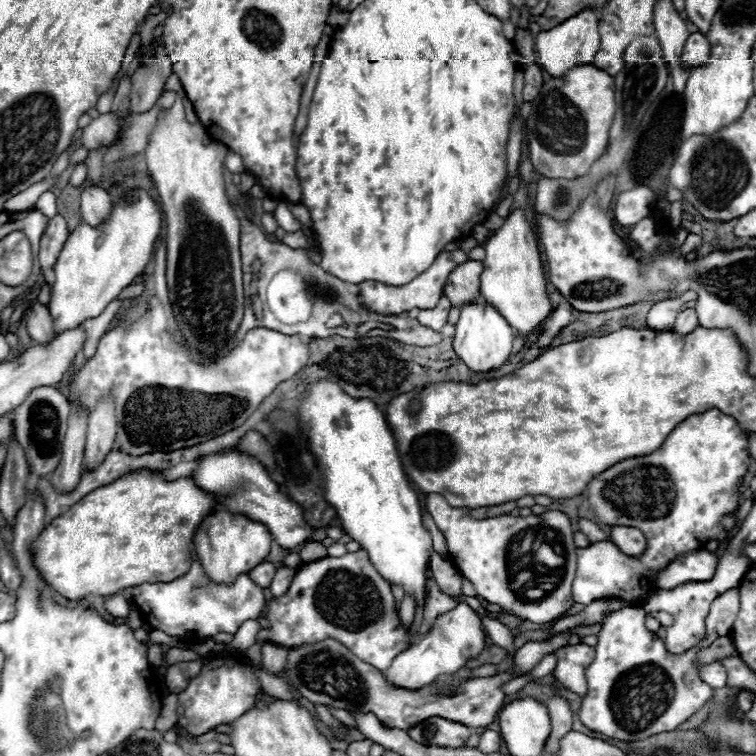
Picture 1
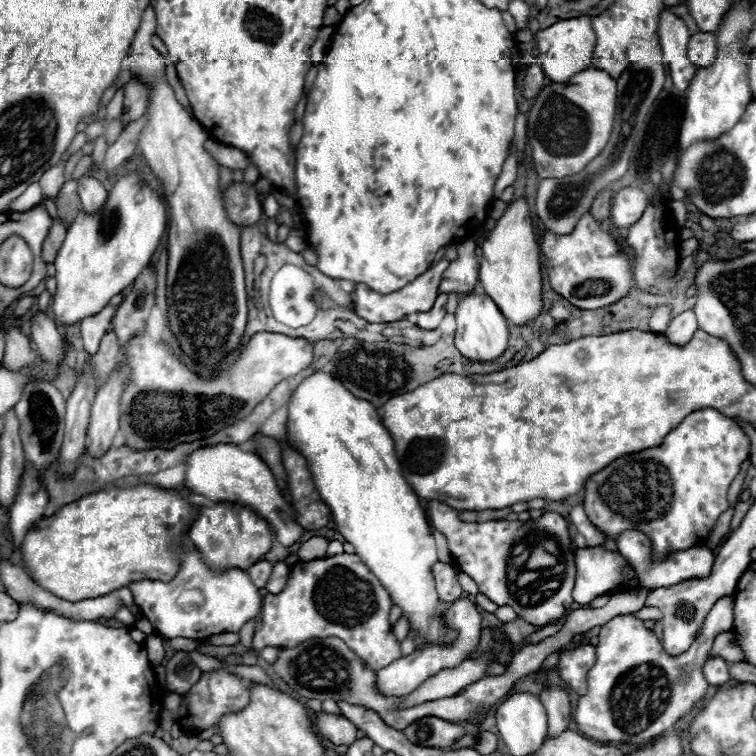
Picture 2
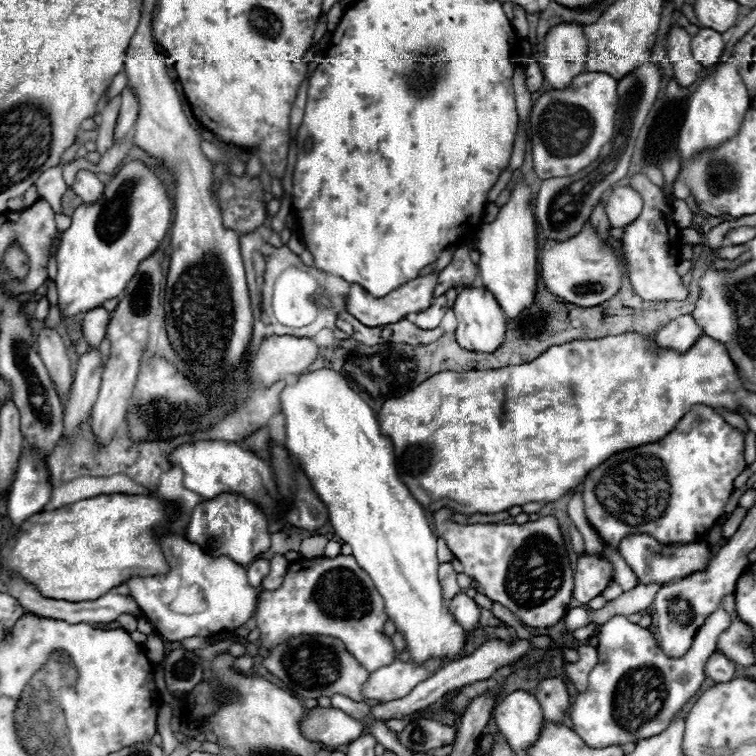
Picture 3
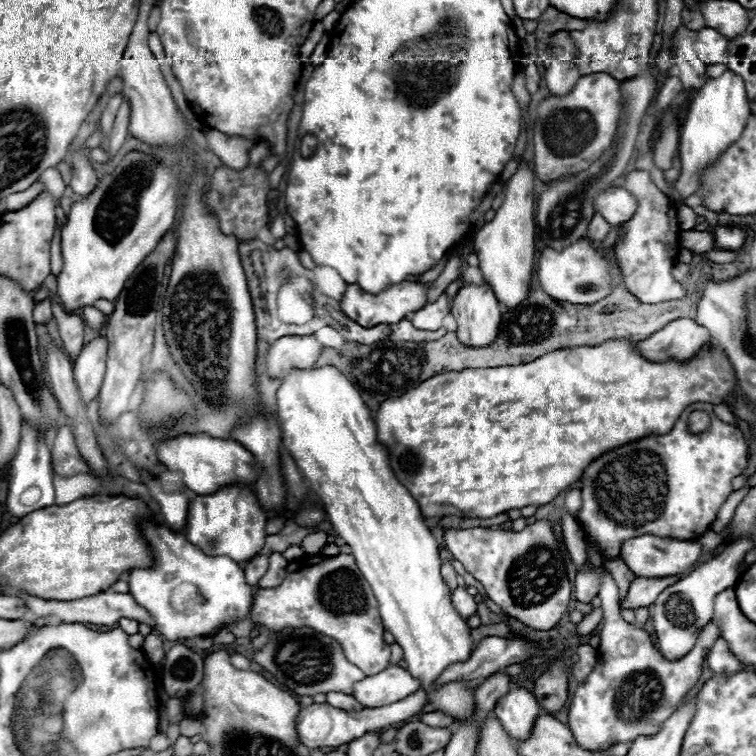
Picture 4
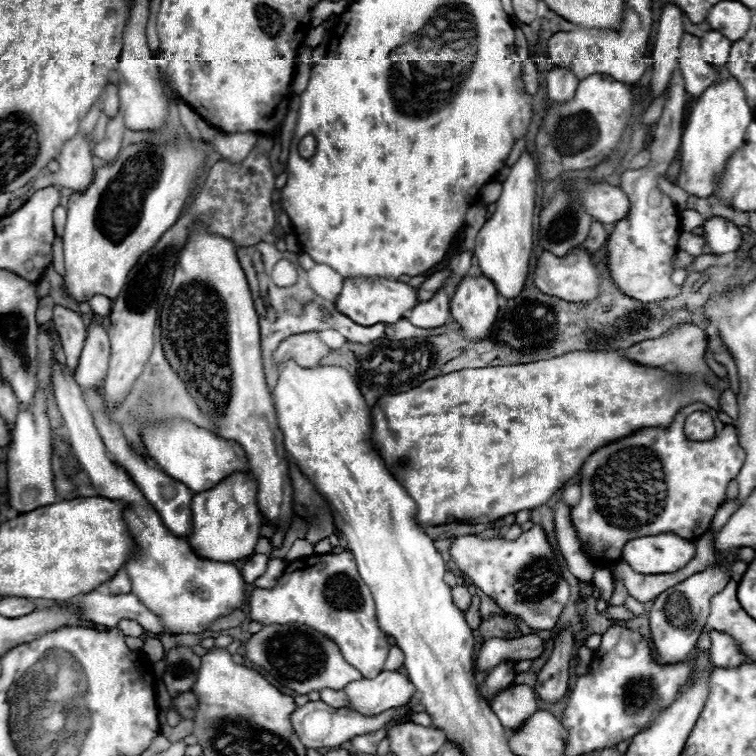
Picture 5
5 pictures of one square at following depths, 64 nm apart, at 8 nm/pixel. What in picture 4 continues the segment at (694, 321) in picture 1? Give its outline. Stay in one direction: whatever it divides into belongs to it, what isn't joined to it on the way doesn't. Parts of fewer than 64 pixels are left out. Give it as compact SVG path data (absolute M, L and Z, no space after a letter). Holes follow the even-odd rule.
M684 318L674 320L660 332L652 334L648 340L642 340L638 344L638 352L650 362L690 362L708 340L710 334L704 326Z

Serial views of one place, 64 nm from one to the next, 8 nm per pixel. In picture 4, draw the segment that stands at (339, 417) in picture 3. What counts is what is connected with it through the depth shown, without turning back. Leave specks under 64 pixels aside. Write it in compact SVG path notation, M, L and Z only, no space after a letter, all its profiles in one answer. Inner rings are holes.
M334 366L312 370L292 368L282 378L282 384L276 392L276 406L282 424L282 444L294 458L312 492L322 500L336 534L352 548L358 570L372 586L372 592L378 600L384 630L388 630L402 646L406 668L420 682L420 688L426 692L428 704L434 708L434 712L444 712L446 716L452 716L452 728L456 728L474 714L474 690L468 686L466 680L442 684L438 690L430 688L450 664L466 662L470 658L474 648L472 634L464 618L452 606L450 588L440 576L442 560L438 544L422 518L420 506L398 482L390 468L388 450L376 440L376 422L370 408L364 404L360 392L352 386L352 382Z

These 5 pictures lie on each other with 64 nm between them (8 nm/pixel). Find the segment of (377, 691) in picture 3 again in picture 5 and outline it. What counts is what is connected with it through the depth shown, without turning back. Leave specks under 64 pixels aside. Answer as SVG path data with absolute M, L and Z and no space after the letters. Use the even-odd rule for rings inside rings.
M380 672L376 678L362 678L344 688L348 708L362 716L376 716L388 708L404 706L414 692L414 684L400 672Z

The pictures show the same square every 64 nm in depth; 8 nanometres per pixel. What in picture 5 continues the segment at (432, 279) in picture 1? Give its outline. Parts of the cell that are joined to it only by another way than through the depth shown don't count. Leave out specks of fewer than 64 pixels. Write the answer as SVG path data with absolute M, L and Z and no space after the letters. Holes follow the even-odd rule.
M344 278L342 290L334 302L336 310L356 324L372 326L372 324L394 324L396 320L404 318L404 312L412 310L418 304L416 300L416 288L404 284L404 282L392 282L386 278L378 280L366 280L366 278Z

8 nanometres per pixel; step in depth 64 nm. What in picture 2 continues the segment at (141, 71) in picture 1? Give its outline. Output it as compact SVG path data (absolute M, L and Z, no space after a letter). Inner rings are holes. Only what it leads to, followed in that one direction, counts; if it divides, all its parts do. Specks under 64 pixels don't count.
M130 80L124 86L124 112L120 116L122 128L126 128L130 122L138 120L148 106L148 90L138 80Z

